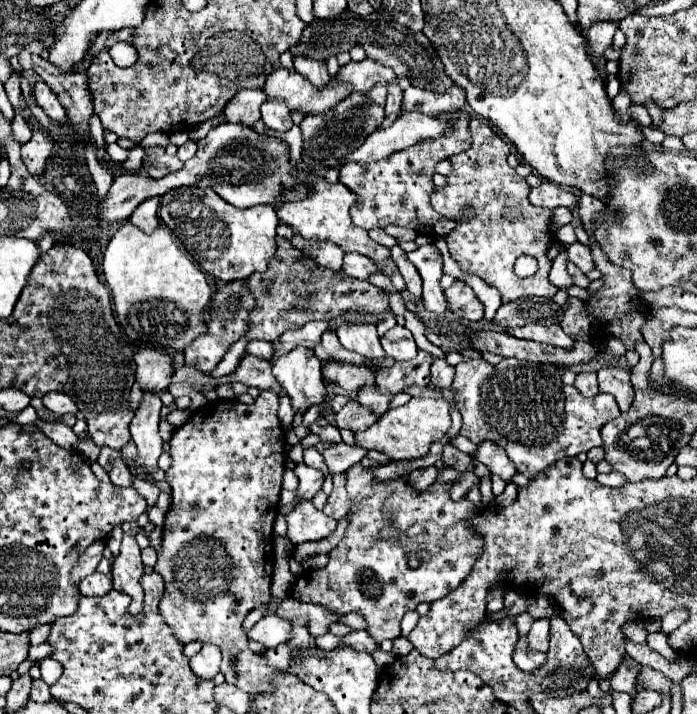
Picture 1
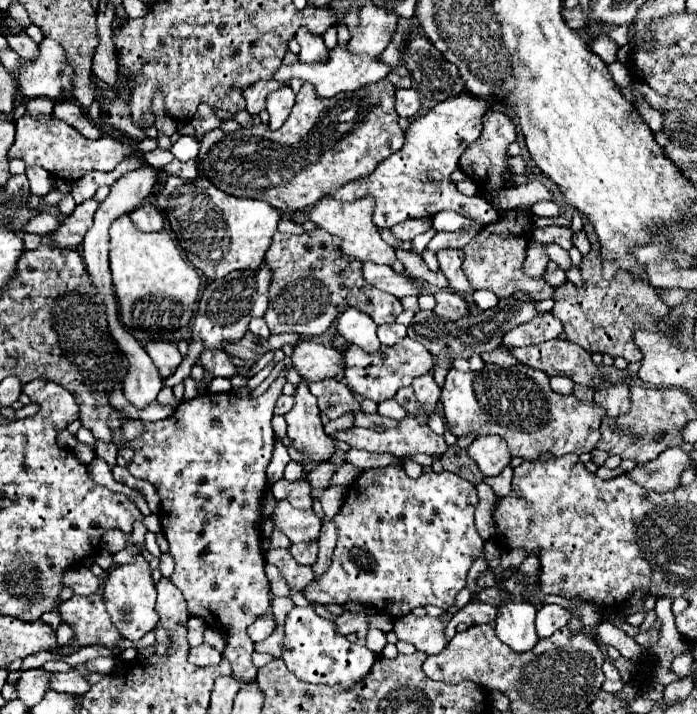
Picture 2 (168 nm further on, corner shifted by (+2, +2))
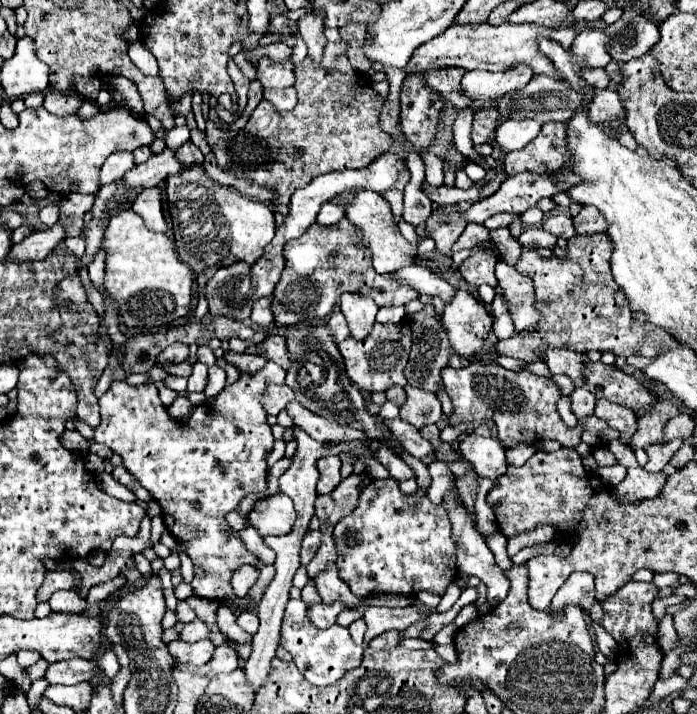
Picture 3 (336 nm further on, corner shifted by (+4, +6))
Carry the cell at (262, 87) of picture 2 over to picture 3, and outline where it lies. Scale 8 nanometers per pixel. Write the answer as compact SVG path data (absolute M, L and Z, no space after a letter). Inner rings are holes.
M264 56L258 62L256 74L264 88L288 88L294 84L294 64L290 58L284 62L272 62Z

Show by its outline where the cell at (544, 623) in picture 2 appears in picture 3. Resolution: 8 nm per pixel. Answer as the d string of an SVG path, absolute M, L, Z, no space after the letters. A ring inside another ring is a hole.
M572 572L564 586L556 592L550 610L556 614L568 604L578 604L584 610L590 610L594 602L594 578L588 572Z

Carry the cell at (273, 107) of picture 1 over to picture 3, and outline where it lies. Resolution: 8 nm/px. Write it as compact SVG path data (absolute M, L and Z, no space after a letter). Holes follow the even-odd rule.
M282 88L282 90L264 90L264 100L268 100L278 112L288 112L296 106L296 90Z

